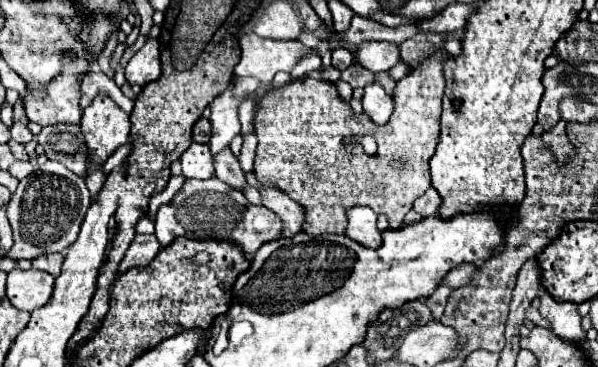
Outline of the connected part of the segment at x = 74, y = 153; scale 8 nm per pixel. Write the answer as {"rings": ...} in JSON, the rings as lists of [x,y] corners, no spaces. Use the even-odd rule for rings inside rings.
{"rings":[[[56,125],[44,127],[38,135],[38,143],[44,147],[44,155],[52,161],[60,161],[72,173],[86,177],[88,151],[78,125],[64,125],[56,131]]]}

